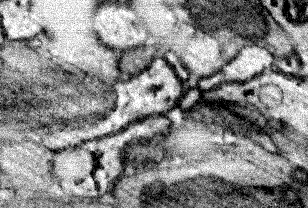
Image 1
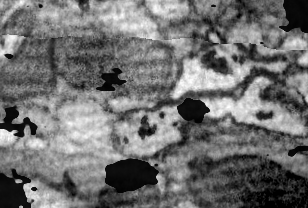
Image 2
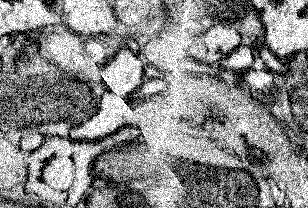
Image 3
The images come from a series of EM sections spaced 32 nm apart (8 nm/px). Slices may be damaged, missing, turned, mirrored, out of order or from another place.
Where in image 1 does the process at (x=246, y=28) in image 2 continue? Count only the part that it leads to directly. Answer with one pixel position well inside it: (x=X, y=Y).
(x=203, y=57)

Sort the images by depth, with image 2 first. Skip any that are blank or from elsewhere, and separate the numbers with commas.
2, 1, 3

